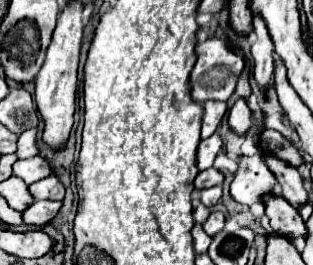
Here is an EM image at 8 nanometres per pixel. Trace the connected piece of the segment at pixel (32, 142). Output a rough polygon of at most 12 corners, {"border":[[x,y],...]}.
{"border":[[26,130],[18,136],[16,156],[36,156],[38,132]]}

